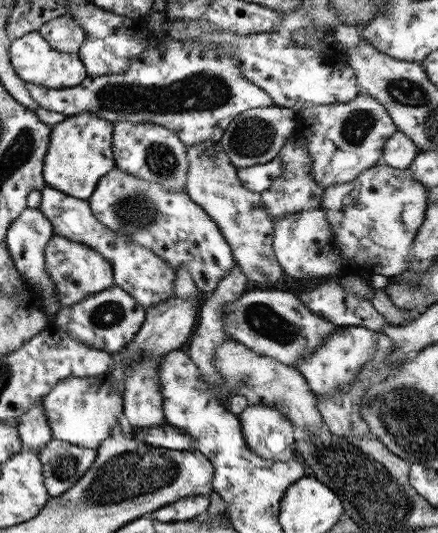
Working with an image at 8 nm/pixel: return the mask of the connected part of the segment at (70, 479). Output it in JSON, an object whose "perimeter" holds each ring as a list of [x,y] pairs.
{"perimeter":[[[55,438],[38,451],[43,462],[48,494],[53,497],[70,490],[92,467],[98,451],[57,441]]]}

